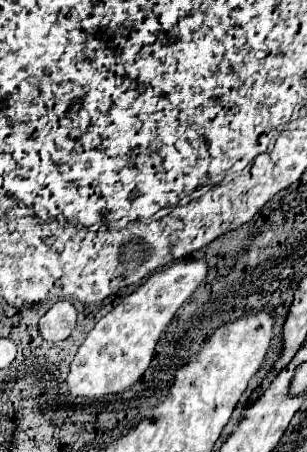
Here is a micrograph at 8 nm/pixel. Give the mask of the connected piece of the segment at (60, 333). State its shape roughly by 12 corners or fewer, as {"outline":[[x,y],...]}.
{"outline":[[57,301],[39,321],[47,341],[71,335],[77,309],[69,301]]}

